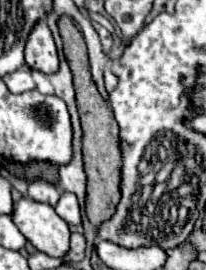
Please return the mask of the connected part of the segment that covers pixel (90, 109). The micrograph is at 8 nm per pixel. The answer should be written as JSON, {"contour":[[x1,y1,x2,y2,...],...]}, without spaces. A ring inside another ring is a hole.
{"contour":[[66,16,58,20,58,28,64,40,64,56,68,60,68,66,74,74,74,88,76,88,76,104,82,120,82,150,84,150,84,168,88,176,88,196,86,196,86,214,94,228,98,224,104,224,114,216,114,208,120,200,120,184,122,184,122,148,118,144,118,122,114,120,114,112,106,104,106,100,100,96,92,74,90,74,90,62,88,62,88,48,82,40,80,30,74,26,74,22]]}

